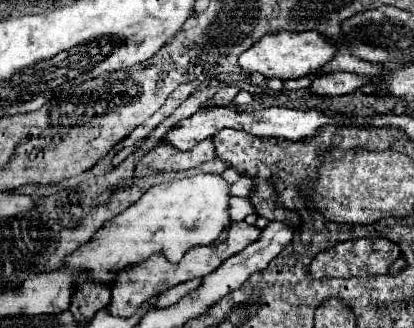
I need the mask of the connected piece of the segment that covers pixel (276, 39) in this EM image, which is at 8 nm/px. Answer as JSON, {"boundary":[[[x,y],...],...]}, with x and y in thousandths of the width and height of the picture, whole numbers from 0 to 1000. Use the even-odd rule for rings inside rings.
{"boundary":[[[674,98],[674,104],[645,104],[621,134],[611,134],[601,152],[592,152],[577,171],[577,201],[597,220],[626,220],[640,238],[669,232],[679,244],[693,238],[732,238],[751,220],[766,220],[775,201],[785,201],[804,171],[814,165],[814,140],[790,122],[775,98]]]}

